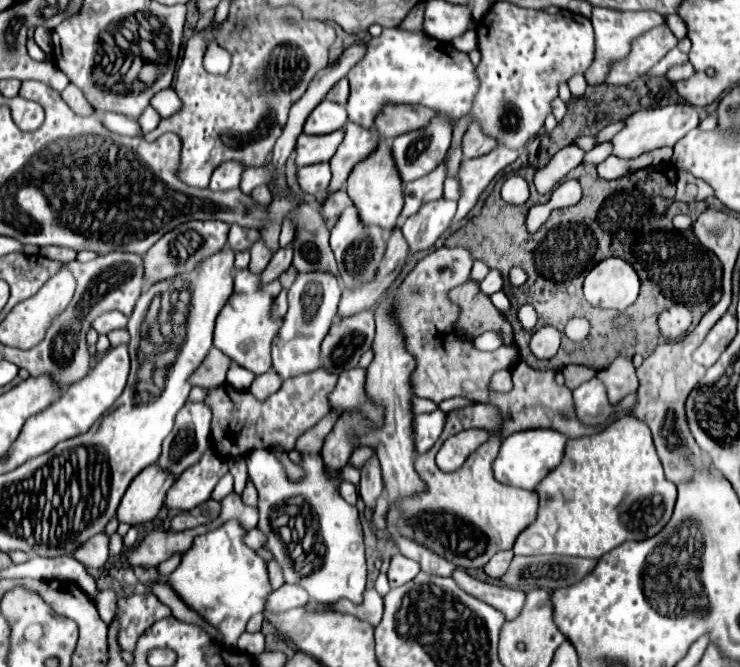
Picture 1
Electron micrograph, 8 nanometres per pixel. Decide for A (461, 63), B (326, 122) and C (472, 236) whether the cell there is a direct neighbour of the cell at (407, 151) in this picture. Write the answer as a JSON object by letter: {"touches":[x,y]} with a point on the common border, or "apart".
{"A":{"touches":[447,115]},"B":"apart","C":"apart"}

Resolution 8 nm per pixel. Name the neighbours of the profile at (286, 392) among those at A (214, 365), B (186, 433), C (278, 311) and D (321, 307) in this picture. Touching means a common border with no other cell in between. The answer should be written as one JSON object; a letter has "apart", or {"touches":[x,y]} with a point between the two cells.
{"A":{"touches":[217,386]},"B":{"touches":[211,421]},"C":"apart","D":{"touches":[302,374]}}

